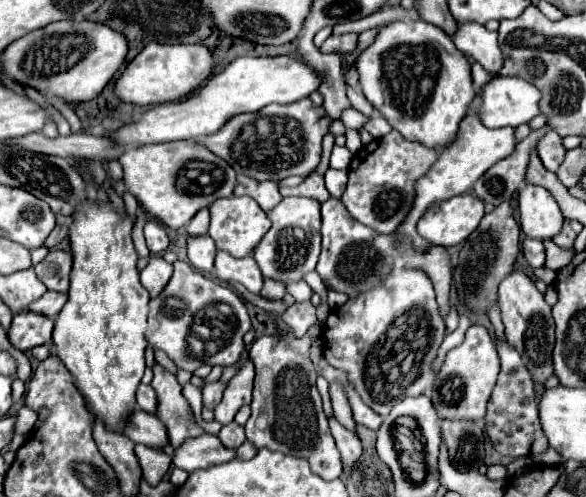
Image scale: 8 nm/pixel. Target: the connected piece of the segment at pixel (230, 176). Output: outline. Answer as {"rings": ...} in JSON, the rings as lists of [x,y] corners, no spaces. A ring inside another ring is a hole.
{"rings":[[[178,140],[166,144],[148,144],[126,148],[118,158],[124,170],[126,190],[138,200],[142,210],[168,228],[180,228],[204,206],[218,198],[232,196],[236,186],[236,172],[228,162],[210,154],[196,140]]]}

